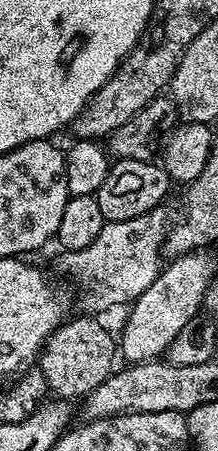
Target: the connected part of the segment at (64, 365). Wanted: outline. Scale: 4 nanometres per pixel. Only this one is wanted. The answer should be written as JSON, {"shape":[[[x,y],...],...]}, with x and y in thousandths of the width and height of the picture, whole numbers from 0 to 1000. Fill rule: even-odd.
{"shape":[[[353,698],[339,712],[303,707],[211,756],[179,794],[179,825],[206,836],[220,869],[248,882],[381,885],[523,825],[523,741],[514,747],[445,712],[459,710],[427,698]]]}

